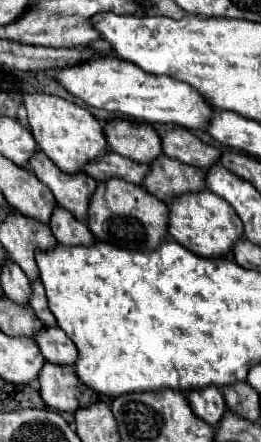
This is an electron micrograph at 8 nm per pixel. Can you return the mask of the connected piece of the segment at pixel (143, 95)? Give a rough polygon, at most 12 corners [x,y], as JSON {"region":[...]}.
{"region":[[96,52],[52,74],[88,106],[204,128],[188,84]]}

